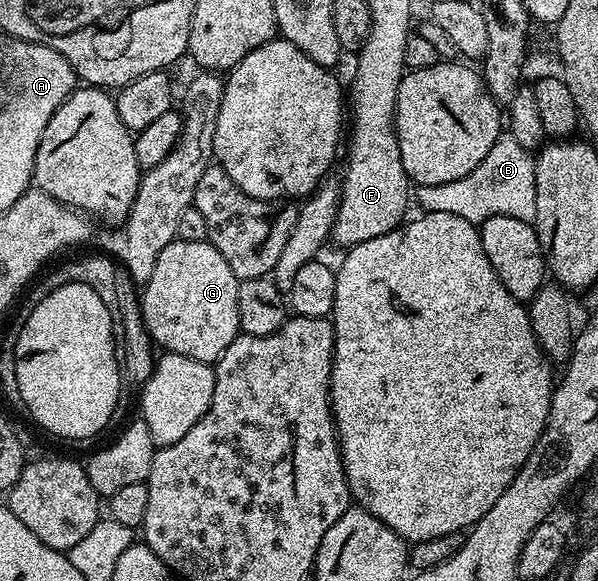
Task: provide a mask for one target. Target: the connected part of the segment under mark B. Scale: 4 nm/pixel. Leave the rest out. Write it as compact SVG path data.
M510 133L500 134L499 139L489 149L485 156L485 161L473 169L473 173L465 173L465 177L457 181L449 181L445 185L425 185L424 187L416 186L413 191L414 202L419 202L423 206L424 212L432 211L433 213L453 213L453 217L465 217L465 221L481 225L489 217L494 215L514 215L515 195L534 196L535 193L535 155L528 148L523 147L514 139Z

